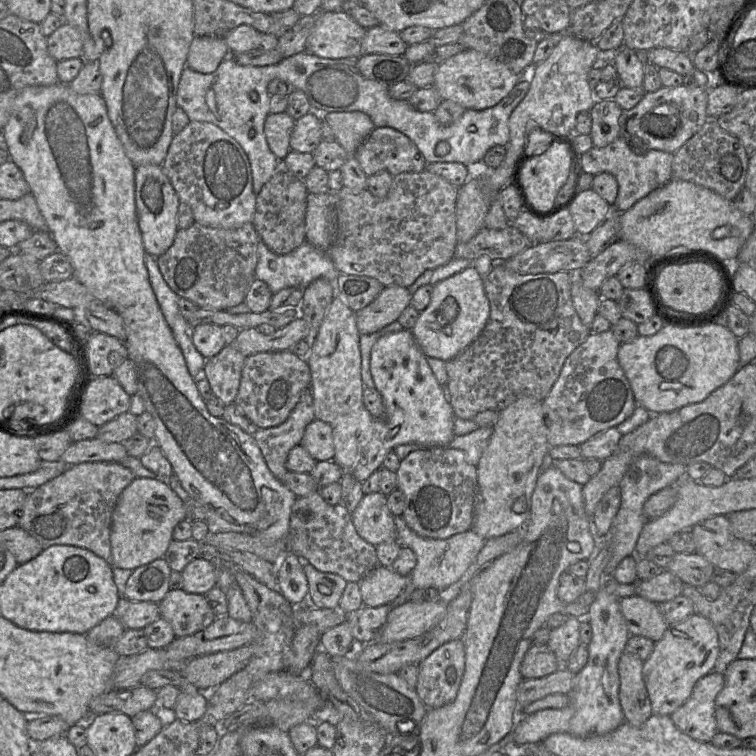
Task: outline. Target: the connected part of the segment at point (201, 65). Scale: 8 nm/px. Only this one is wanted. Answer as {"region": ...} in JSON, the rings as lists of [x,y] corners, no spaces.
{"region":[[[195,36],[189,47],[186,66],[193,71],[210,74],[229,55],[224,37]]]}

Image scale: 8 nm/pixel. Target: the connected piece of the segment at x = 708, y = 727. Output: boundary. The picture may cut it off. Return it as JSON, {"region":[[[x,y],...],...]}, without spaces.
{"region":[[[716,671],[700,678],[687,701],[670,715],[674,725],[695,740],[711,742],[718,732],[715,699],[724,683],[724,675]]]}

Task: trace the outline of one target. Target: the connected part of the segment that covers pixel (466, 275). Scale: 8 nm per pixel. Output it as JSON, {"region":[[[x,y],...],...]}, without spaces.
{"region":[[[473,266],[433,285],[431,300],[420,312],[411,332],[426,357],[449,361],[457,357],[484,329],[490,315],[483,277]]]}

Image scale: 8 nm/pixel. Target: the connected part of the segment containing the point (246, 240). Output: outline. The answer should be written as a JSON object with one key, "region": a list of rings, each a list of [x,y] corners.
{"region":[[[194,222],[187,229],[178,229],[171,247],[156,261],[165,282],[180,298],[193,302],[201,309],[225,311],[245,301],[247,291],[255,280],[259,241],[250,222],[233,229],[212,228]]]}

